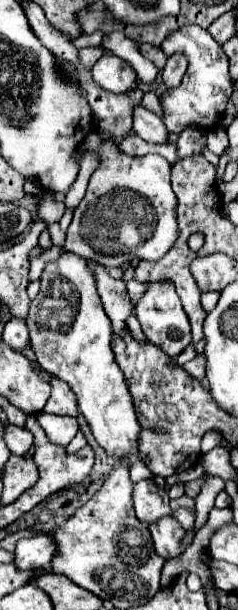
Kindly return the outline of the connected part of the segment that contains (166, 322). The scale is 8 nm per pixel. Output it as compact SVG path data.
M162 281L162 283L156 283L156 285L146 285L144 297L136 305L136 315L138 315L138 321L140 321L142 331L148 337L148 341L162 347L170 357L176 357L186 345L192 343L190 321L188 321L188 317L182 309L180 297L176 295L176 289L170 281Z

